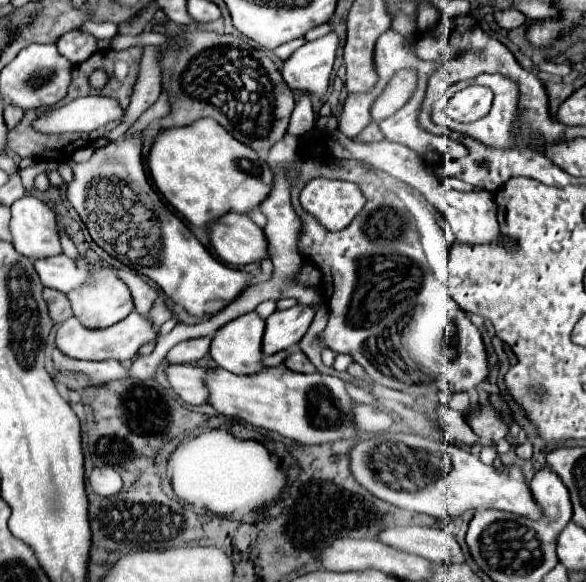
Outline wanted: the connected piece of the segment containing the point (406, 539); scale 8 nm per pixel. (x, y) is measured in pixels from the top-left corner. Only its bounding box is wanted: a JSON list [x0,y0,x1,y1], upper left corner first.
[378,527,464,563]

